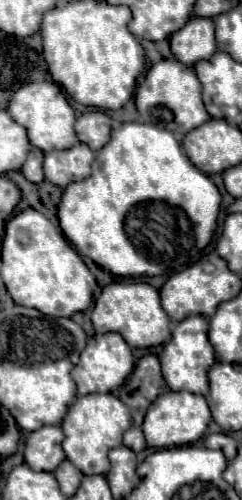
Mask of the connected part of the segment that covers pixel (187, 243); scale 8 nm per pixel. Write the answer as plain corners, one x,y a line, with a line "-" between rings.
122,123
114,129
108,145
96,153
92,175
68,185
58,205
58,219
66,239
76,247
83,260
90,257
104,271
110,271
114,281
166,275
196,263
218,227
218,213
220,193
212,179
206,173
200,173
188,157
184,157
172,131
148,123

